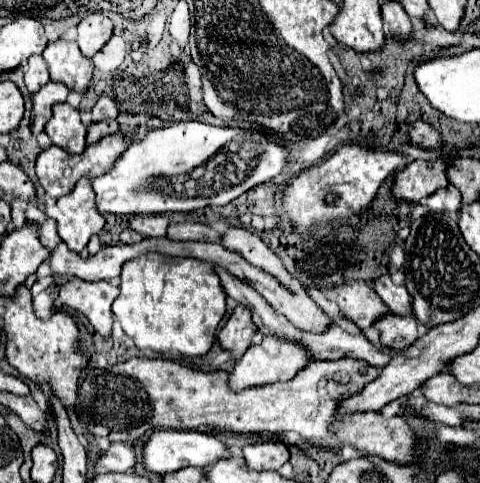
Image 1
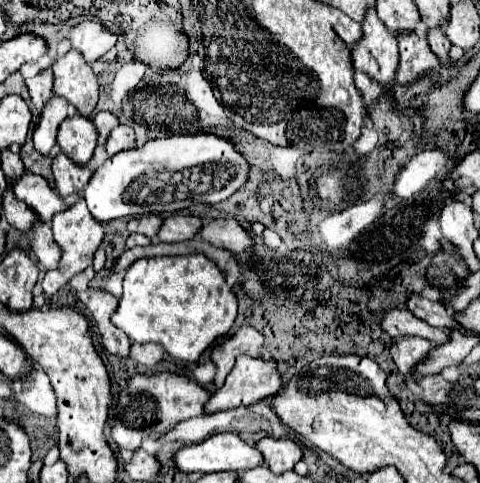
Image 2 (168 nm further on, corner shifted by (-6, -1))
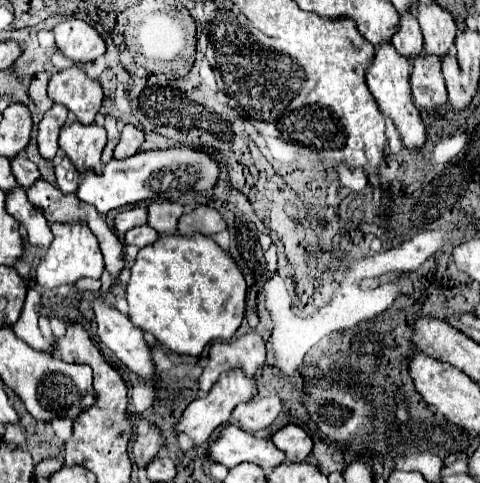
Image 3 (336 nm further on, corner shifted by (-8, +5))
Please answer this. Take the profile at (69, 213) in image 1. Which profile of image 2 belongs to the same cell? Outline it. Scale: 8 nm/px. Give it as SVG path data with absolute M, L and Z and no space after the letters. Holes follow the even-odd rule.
M78 198L68 210L64 212L58 212L52 220L52 230L54 230L54 240L58 242L58 246L62 246L64 254L62 254L62 262L58 266L58 270L50 270L46 272L44 280L42 280L42 288L48 296L56 294L64 284L70 282L70 278L82 270L86 270L92 260L94 260L94 252L96 248L102 244L102 238L104 238L104 228L102 224L92 218L90 210L86 208L86 200L84 198Z

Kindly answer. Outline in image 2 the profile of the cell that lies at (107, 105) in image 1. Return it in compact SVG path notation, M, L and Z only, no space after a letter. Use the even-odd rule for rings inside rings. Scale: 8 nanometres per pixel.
M104 110L104 112L98 112L98 114L92 118L92 122L94 122L96 130L98 130L98 144L100 144L100 146L104 146L110 130L120 124L120 122L118 122L118 116L114 116L112 112L106 112L106 110Z

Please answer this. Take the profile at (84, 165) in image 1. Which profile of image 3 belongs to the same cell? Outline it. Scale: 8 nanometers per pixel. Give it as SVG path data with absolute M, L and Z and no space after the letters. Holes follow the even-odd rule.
M64 156L62 162L56 166L56 180L58 180L58 188L64 194L72 194L76 192L78 184L80 184L80 174L76 172L76 168L72 166L72 162Z

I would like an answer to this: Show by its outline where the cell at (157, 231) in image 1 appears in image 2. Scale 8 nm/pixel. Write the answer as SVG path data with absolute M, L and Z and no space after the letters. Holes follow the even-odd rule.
M150 214L150 216L142 216L142 218L132 218L128 222L128 230L130 232L140 232L140 234L144 234L148 238L156 238L160 226L162 226L162 218L158 214Z

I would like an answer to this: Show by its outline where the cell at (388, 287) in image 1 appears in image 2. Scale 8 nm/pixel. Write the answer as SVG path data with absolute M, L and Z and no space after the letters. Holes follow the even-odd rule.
M412 294L406 300L406 308L410 308L420 320L428 322L430 326L436 326L436 328L454 326L454 318L446 312L442 302L432 302L420 294Z

